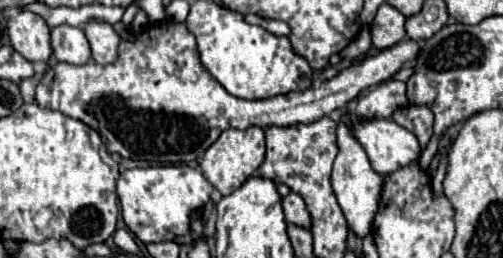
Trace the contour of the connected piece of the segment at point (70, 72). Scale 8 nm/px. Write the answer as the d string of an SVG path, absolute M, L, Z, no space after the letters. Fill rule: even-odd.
M165 20L161 24L149 24L135 40L121 40L119 58L113 64L101 66L93 60L83 66L53 64L41 78L35 100L41 108L59 110L97 130L105 138L109 154L155 166L177 166L199 160L227 128L245 130L249 126L267 128L317 122L317 118L329 116L371 86L391 80L405 60L413 62L419 54L419 42L405 38L393 48L355 62L317 88L267 100L241 100L231 96L205 70L197 54L197 42L185 22Z

